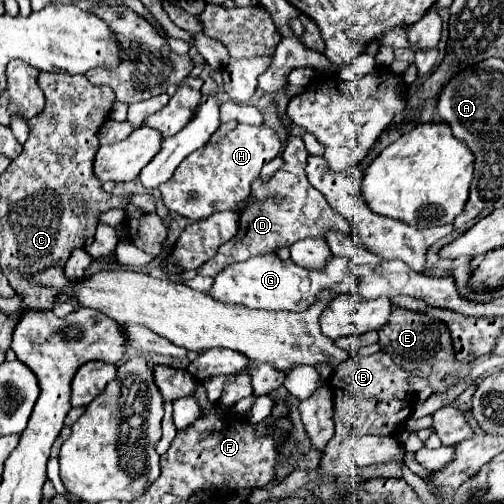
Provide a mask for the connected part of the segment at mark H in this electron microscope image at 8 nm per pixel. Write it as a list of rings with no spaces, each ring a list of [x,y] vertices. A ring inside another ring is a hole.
[[[238,123],[218,143],[204,145],[202,149],[190,153],[176,167],[172,179],[158,187],[162,201],[170,211],[176,211],[194,221],[206,219],[216,211],[232,209],[236,203],[240,203],[240,199],[250,195],[252,181],[260,175],[263,165],[279,154],[281,148],[281,139],[266,125],[252,127]]]

